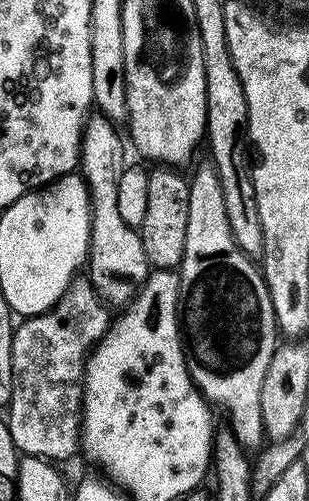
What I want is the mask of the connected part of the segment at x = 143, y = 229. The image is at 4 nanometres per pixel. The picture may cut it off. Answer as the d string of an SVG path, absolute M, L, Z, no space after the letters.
M153 167L148 170L149 178L147 179L147 216L143 219L140 227L141 242L143 251L147 251L147 259L153 269L172 269L176 270L183 259L183 243L187 243L187 199L189 198L189 177L184 172L178 171L173 167Z

